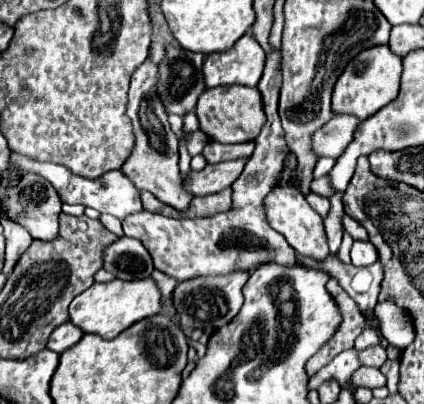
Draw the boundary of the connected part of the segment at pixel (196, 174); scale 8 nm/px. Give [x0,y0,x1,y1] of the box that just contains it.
[186,157,248,195]

